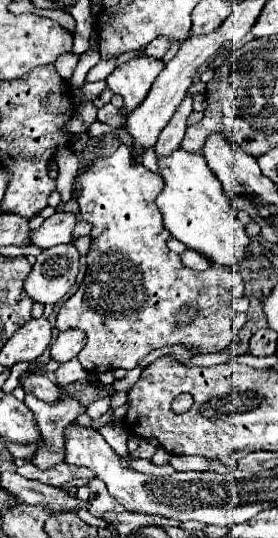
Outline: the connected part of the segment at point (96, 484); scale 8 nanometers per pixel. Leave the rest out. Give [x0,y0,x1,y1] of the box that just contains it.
[86,479,124,519]

